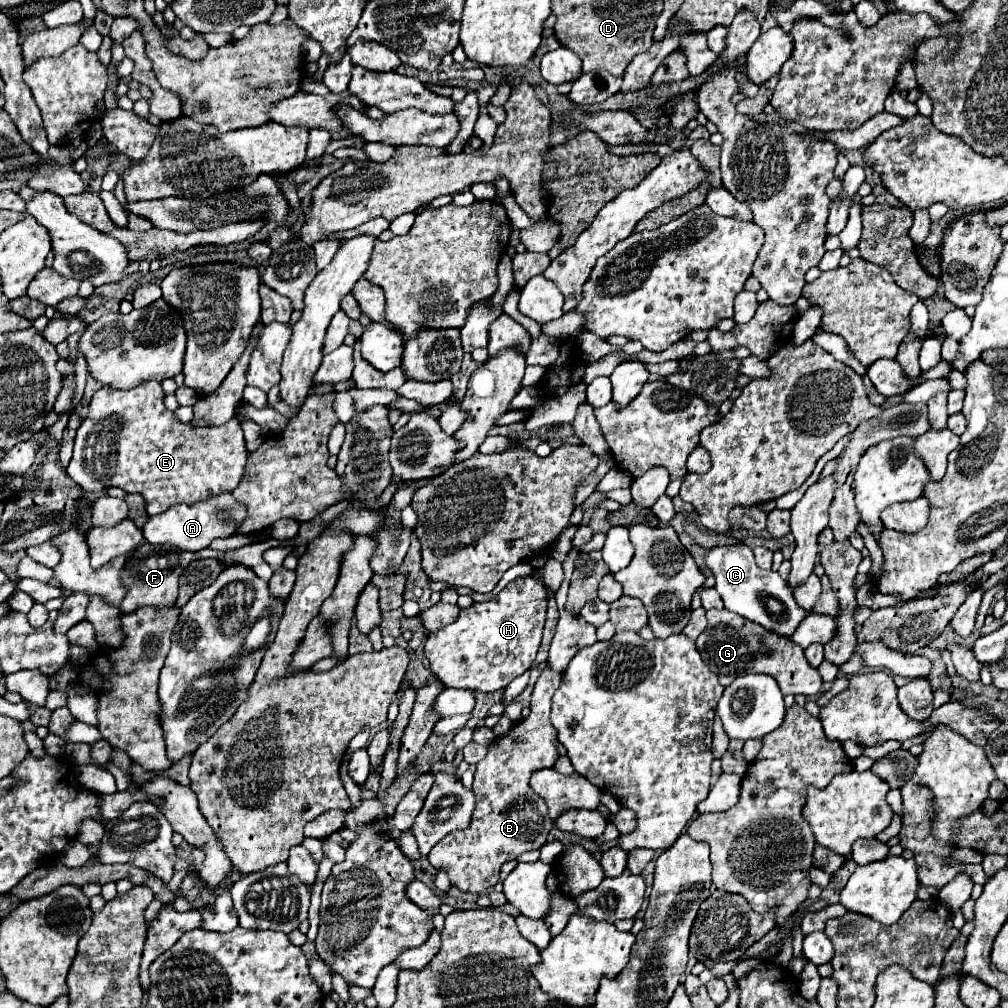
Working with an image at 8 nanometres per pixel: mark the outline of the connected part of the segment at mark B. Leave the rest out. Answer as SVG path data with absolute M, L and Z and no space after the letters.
M547 663L533 687L529 715L513 723L507 735L497 737L489 745L485 759L477 763L473 779L475 811L469 827L451 831L427 855L429 863L437 869L447 871L451 885L461 891L483 893L493 887L499 881L499 869L505 861L517 859L523 851L539 849L553 829L553 821L545 811L545 803L529 789L529 777L539 769L553 767L559 759L557 731L549 721L551 697L555 695L559 685L561 673L553 671Z

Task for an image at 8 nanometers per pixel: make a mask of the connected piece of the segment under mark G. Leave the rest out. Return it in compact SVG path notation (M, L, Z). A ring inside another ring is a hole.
M727 609L707 611L707 629L697 637L697 651L701 653L709 669L719 677L719 683L723 687L727 687L731 679L735 679L741 673L771 675L779 683L783 695L801 693L809 697L809 695L821 693L821 687L823 687L823 679L819 671L807 663L801 647L797 647L791 639L777 635L773 631L767 631L765 627L741 615L733 615Z

